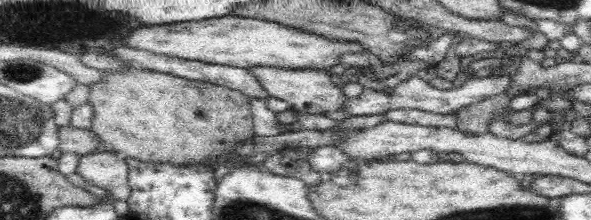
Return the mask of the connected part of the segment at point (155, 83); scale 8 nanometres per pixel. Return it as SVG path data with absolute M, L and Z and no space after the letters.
M132 67L103 70L100 80L88 85L88 103L92 109L90 131L100 141L115 147L115 153L125 159L142 162L188 165L191 161L203 161L231 149L227 145L239 143L254 135L253 116L249 97L232 88L221 87L205 81L183 79L171 74Z

